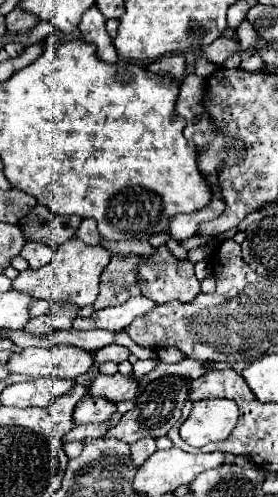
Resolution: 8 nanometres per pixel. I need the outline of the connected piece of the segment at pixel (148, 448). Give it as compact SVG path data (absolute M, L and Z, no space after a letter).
M141 438L135 444L131 444L131 460L135 466L141 466L153 452L157 450L155 438Z

